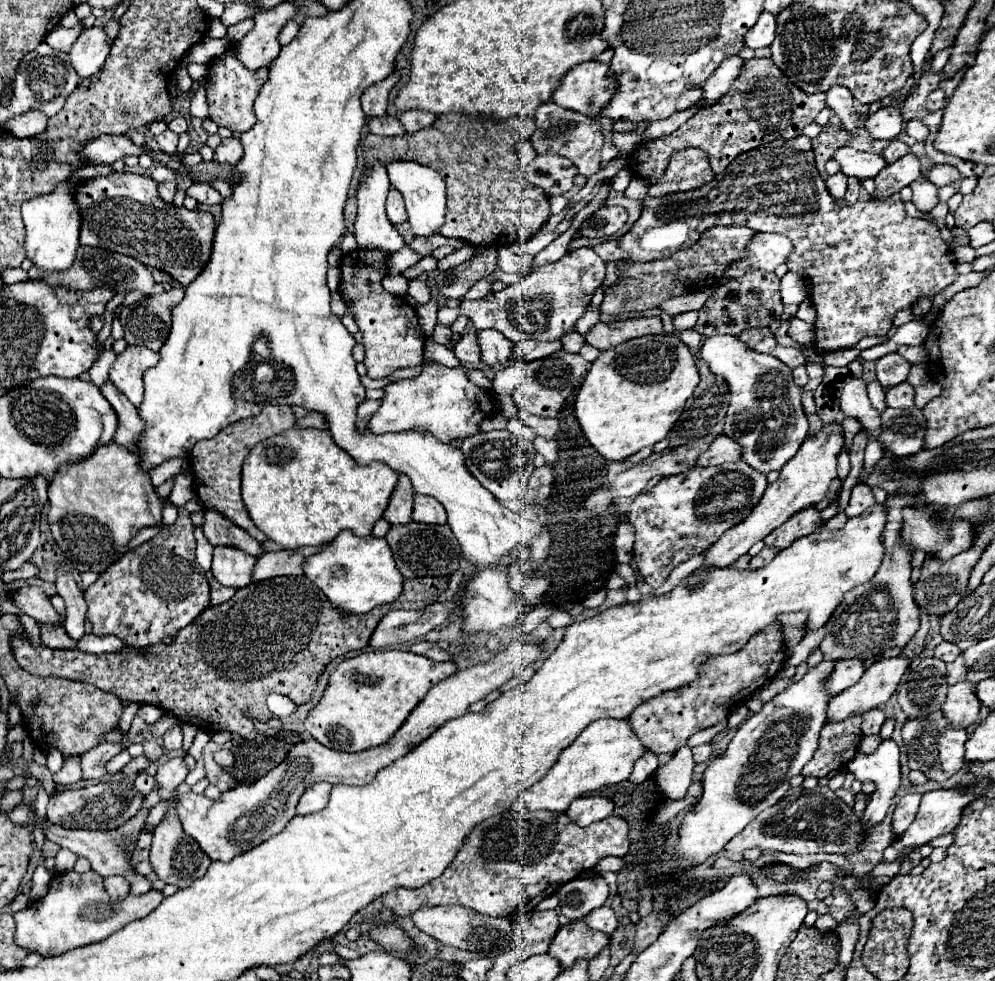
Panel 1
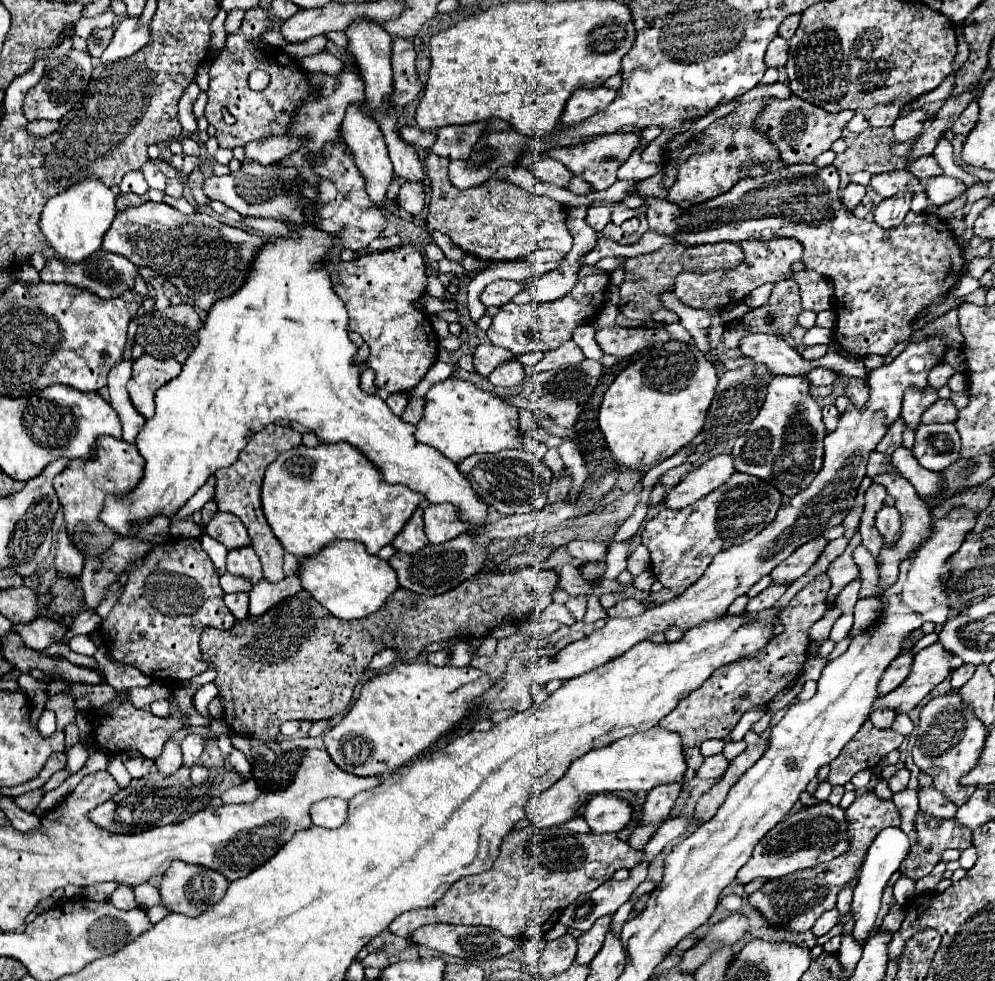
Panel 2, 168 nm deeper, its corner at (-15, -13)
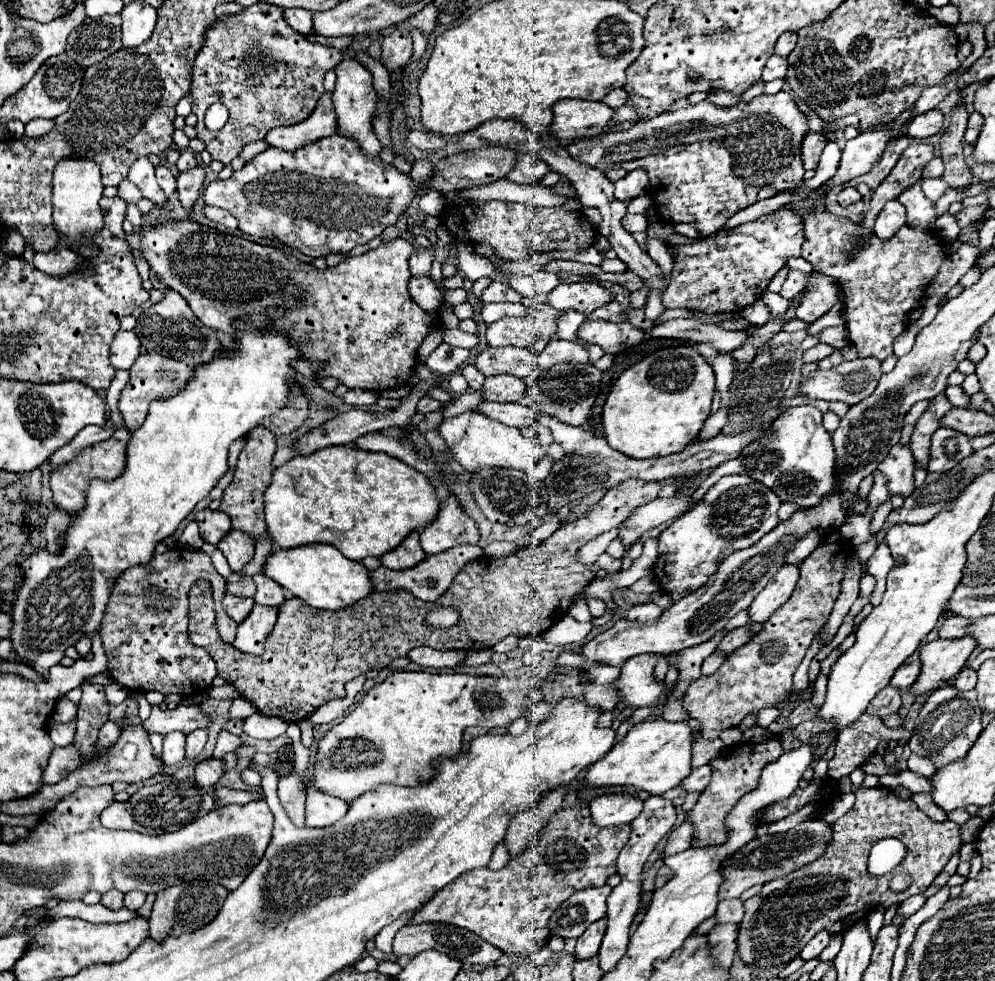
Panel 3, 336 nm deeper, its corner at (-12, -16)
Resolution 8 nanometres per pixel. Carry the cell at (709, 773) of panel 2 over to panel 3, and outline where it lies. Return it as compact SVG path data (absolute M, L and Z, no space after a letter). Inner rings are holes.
M700 766L700 768L694 768L692 774L680 784L686 792L702 792L708 782L710 782L710 776L712 776L712 770L710 766Z

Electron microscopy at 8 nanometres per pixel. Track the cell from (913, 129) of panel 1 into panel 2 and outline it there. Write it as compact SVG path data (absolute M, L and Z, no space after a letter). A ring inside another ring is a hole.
M945 137L939 139L939 143L937 143L935 151L933 151L933 157L939 161L939 165L941 165L941 169L943 169L945 175L957 177L957 179L961 179L965 185L977 183L977 179L975 179L973 175L965 173L959 165L955 165L955 161L953 161L953 147L951 147L951 143L949 143Z

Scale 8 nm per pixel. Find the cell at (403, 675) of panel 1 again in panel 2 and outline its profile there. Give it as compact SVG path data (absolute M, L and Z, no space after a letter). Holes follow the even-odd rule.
M401 663L369 679L351 711L325 733L331 759L359 777L391 773L427 751L441 735L455 729L471 711L475 697L491 687L491 679L475 667L433 667L429 663Z

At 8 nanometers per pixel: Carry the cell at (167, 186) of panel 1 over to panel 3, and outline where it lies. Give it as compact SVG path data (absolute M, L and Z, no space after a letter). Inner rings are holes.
M158 166L156 168L156 178L158 178L160 188L168 196L172 196L176 192L176 170L172 166Z

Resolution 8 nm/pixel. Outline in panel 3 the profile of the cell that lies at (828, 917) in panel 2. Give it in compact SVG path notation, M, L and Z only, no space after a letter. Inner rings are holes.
M822 930L822 932L818 932L818 934L806 944L806 948L800 952L800 958L802 958L804 962L808 962L808 960L812 960L812 958L818 958L820 952L822 952L828 944L830 944L830 934L828 934L826 930Z

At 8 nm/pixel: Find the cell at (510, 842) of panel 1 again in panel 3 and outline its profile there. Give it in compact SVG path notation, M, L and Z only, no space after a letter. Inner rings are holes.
M564 806L556 812L546 824L546 828L538 834L538 838L524 850L524 854L512 858L502 870L488 870L488 868L474 868L472 872L466 872L464 876L458 876L452 884L446 884L412 920L412 924L422 922L446 922L454 924L458 928L466 928L474 934L478 934L488 944L500 948L504 954L514 956L528 956L532 958L536 952L540 952L548 938L548 920L552 912L574 892L592 888L592 886L604 886L608 876L616 874L616 858L620 850L626 846L628 836L632 832L630 824L620 824L616 828L596 828L592 824L588 806Z

